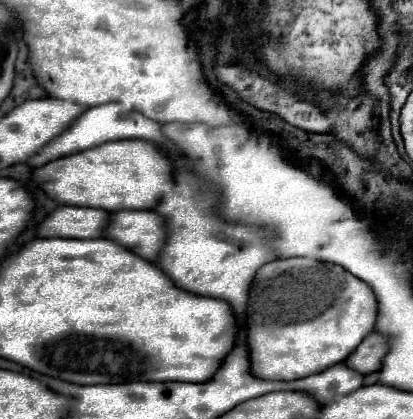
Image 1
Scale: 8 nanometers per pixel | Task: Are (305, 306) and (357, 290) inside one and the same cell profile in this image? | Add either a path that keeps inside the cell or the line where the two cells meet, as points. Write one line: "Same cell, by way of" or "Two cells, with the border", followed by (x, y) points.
Same cell, by way of (331, 295)

